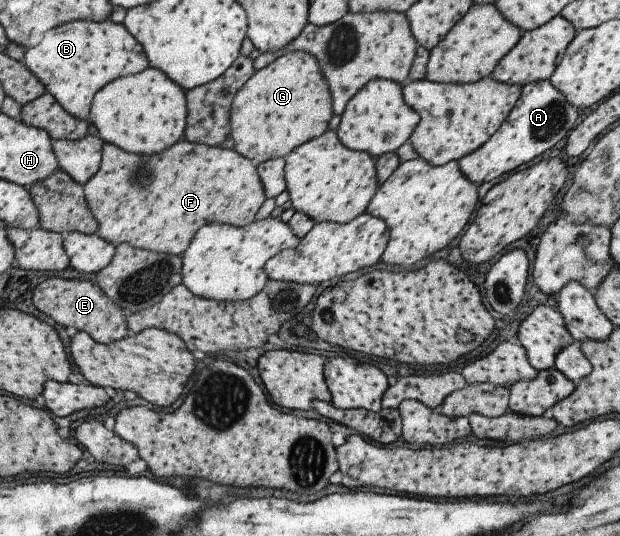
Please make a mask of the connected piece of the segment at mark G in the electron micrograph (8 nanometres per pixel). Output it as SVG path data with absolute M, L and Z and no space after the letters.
M301 50L281 53L271 58L267 67L254 72L234 97L230 111L230 136L234 141L234 150L258 166L267 160L284 158L296 147L323 135L328 130L327 126L333 115L330 87L322 74L318 59Z

